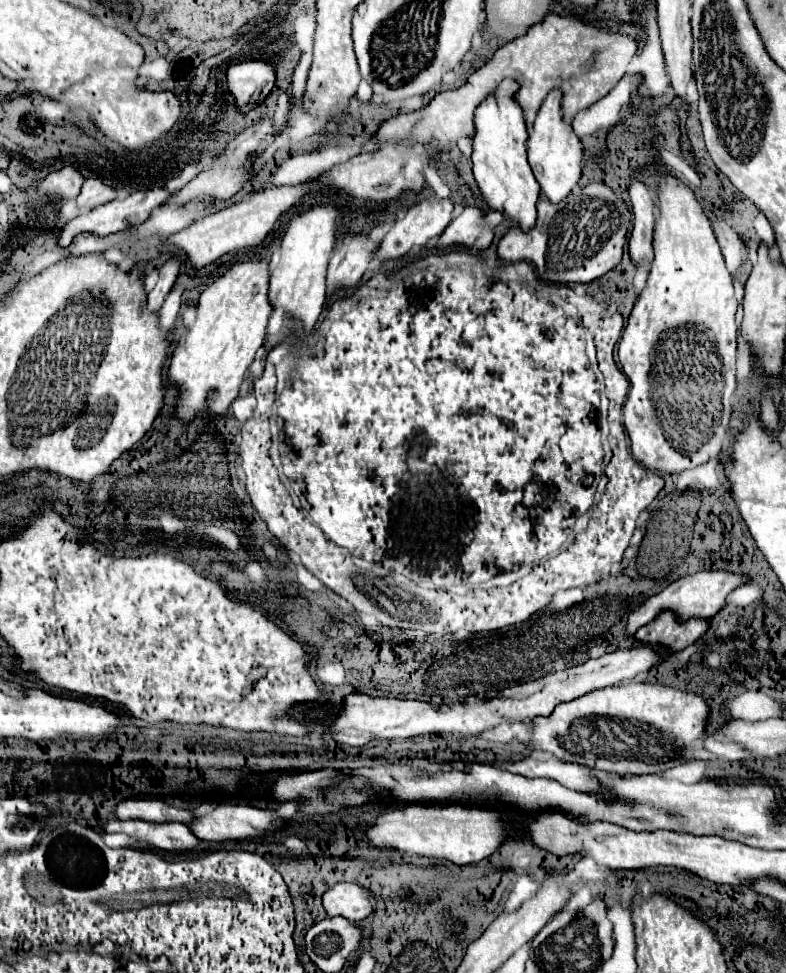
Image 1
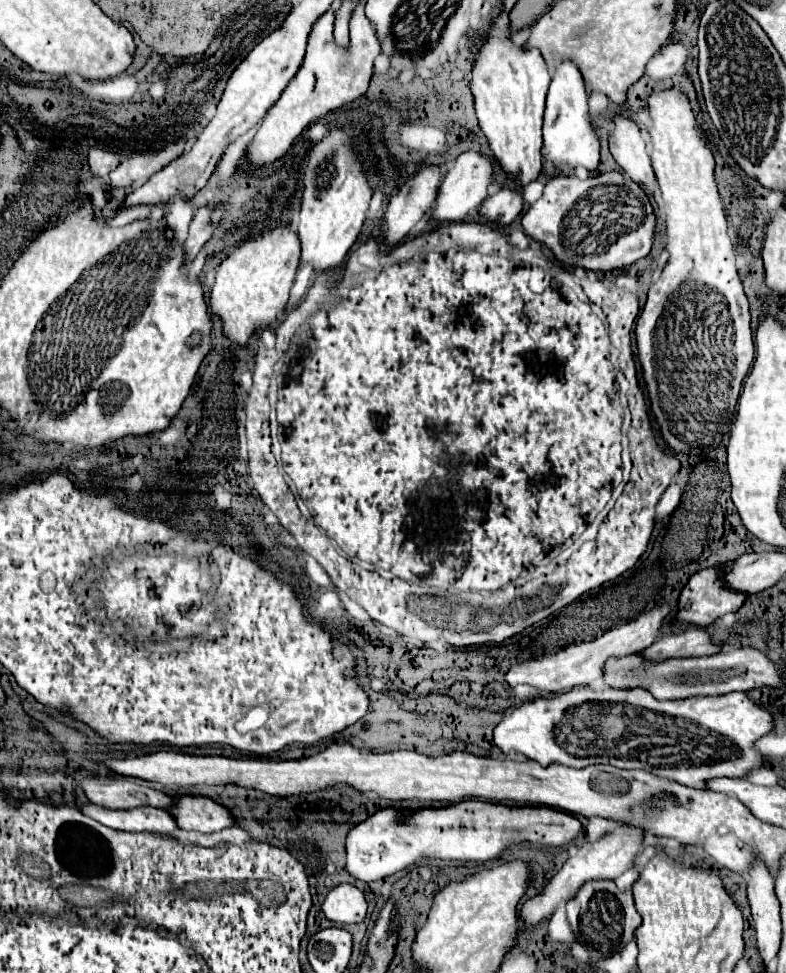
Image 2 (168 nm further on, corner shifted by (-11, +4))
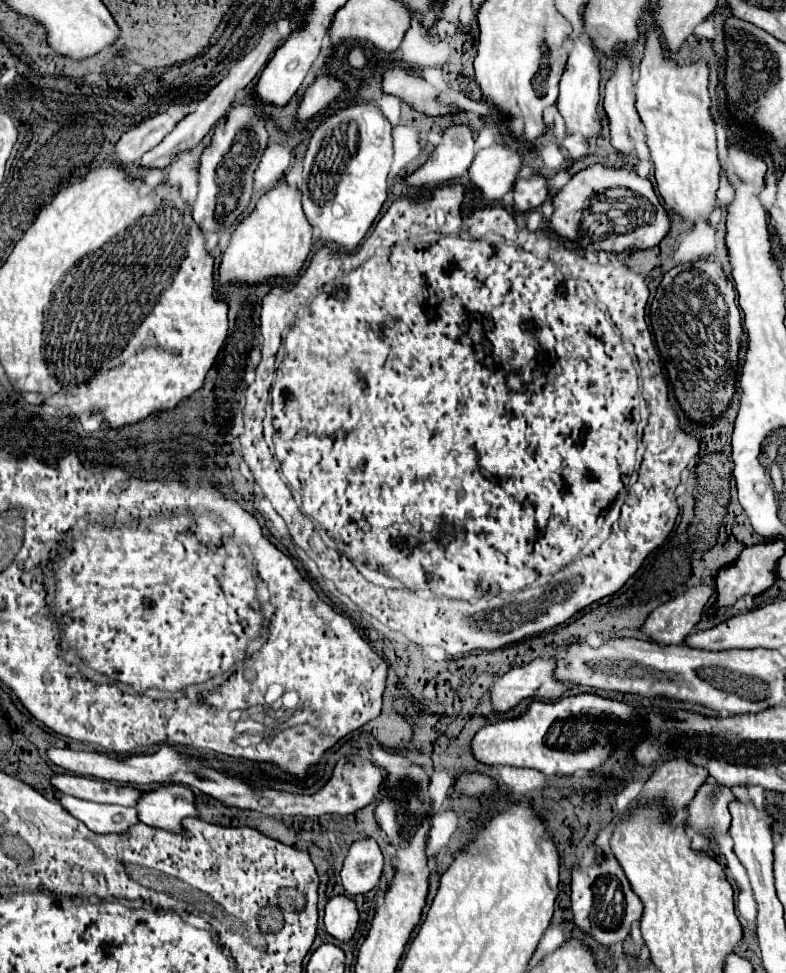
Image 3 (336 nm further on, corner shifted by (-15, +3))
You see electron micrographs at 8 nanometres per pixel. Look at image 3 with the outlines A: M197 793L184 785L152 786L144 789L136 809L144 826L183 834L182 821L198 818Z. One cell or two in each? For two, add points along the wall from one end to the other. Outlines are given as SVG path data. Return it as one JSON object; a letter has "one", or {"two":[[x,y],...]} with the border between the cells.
{"A":"one"}

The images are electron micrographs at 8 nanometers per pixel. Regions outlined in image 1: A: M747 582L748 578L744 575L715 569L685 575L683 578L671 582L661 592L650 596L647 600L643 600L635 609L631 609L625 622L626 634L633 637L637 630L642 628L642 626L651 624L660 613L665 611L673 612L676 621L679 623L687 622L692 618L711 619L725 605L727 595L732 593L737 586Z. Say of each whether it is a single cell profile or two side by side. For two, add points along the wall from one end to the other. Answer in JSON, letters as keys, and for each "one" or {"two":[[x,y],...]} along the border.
{"A":"one"}

